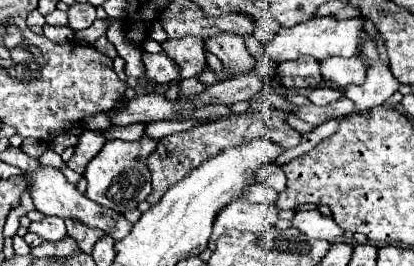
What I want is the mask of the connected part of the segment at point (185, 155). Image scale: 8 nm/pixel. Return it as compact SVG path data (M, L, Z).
M275 109L275 111L241 113L241 115L233 113L229 117L221 117L221 119L211 121L211 123L201 123L201 125L189 129L189 131L167 135L167 137L159 139L157 141L157 149L147 159L147 167L149 167L151 179L153 179L153 191L147 195L147 203L155 205L157 201L161 201L161 197L165 195L165 191L171 185L175 185L179 179L187 177L187 173L197 169L199 165L203 165L209 157L221 153L221 149L227 149L227 147L233 147L233 145L243 145L245 141L251 141L255 137L273 139L283 149L297 147L301 143L301 133L297 133L287 123L287 113L279 111L279 109Z

